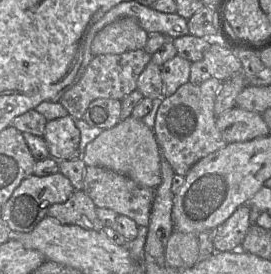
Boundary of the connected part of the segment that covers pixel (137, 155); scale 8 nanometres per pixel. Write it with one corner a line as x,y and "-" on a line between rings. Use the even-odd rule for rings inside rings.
132,115
113,128
103,130
88,143
82,159
86,166
108,168
154,190
161,183
162,153
153,128
148,127
142,119
137,119

